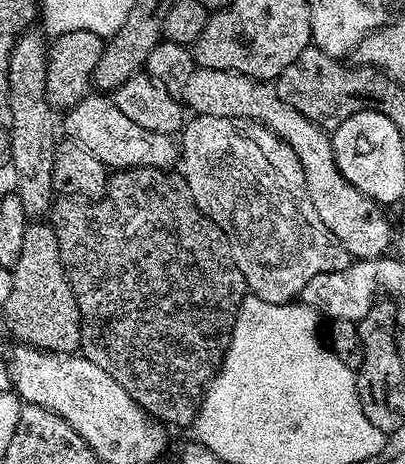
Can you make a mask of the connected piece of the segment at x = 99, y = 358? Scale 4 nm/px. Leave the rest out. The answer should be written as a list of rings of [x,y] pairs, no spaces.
[[[163,168],[114,171],[101,199],[54,199],[47,220],[55,230],[65,276],[79,306],[80,355],[107,370],[154,421],[190,427],[210,379],[225,360],[237,311],[247,295],[227,234],[199,210],[185,177]]]

